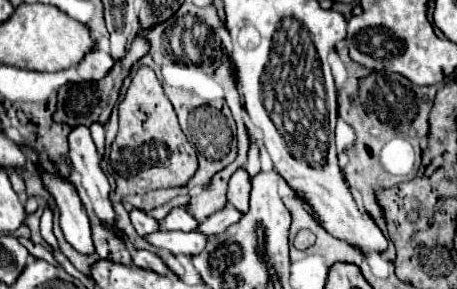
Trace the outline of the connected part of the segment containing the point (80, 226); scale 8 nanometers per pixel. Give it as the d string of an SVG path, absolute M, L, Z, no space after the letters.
M43 174L43 182L51 192L55 204L61 210L61 228L65 240L79 252L91 254L93 240L91 240L91 226L87 214L83 214L83 202L73 182L61 182L55 176Z

